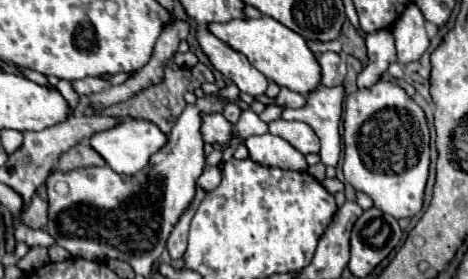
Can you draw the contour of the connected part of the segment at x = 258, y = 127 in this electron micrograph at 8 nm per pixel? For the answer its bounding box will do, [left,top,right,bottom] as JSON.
[222,110,268,162]

